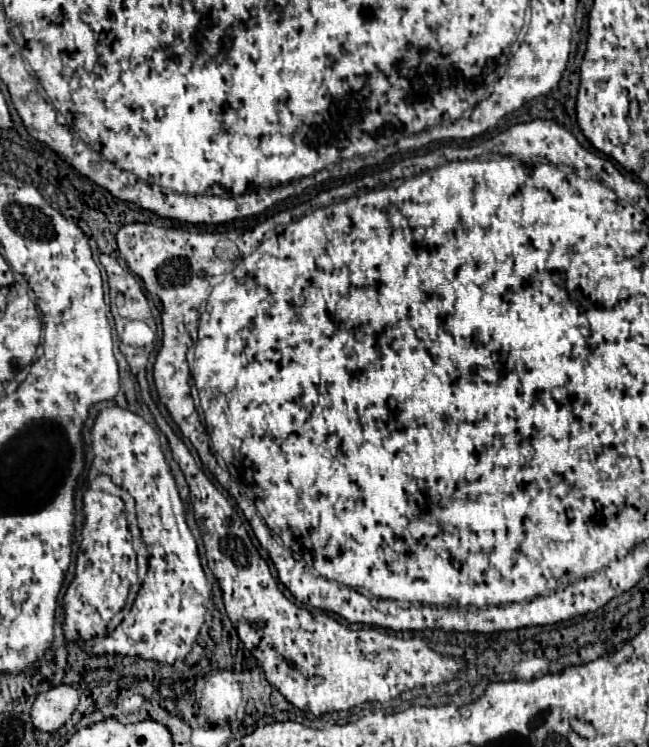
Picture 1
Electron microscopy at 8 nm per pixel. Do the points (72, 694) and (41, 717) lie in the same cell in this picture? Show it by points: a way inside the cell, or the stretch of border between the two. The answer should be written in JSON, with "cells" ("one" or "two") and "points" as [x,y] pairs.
{"cells":"one","points":[[55,703]]}

